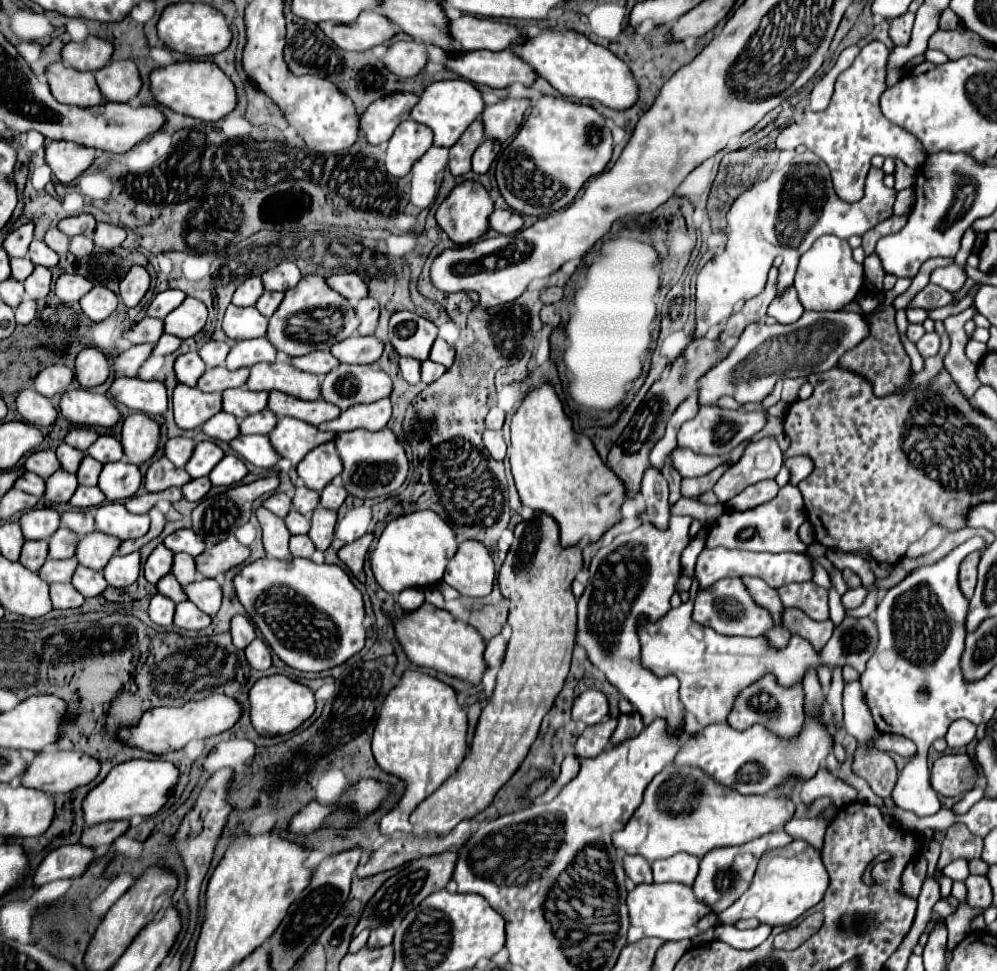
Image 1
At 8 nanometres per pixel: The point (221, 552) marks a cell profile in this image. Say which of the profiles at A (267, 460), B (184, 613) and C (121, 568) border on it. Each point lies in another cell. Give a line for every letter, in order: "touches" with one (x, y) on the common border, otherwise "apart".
A: apart
B: apart
C: apart

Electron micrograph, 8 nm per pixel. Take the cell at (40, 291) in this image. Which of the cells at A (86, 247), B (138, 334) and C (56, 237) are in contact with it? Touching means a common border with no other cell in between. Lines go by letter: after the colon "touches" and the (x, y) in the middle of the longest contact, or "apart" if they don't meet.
A: apart
B: apart
C: apart

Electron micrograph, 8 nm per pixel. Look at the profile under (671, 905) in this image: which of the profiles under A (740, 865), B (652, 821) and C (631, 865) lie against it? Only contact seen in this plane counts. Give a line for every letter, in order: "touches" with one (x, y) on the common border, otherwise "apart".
A: touches (703, 902)
B: apart
C: touches (644, 882)

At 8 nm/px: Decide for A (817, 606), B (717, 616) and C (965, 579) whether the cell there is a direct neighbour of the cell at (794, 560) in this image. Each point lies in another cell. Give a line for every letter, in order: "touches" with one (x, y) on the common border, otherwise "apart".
A: touches (793, 583)
B: touches (719, 579)
C: apart

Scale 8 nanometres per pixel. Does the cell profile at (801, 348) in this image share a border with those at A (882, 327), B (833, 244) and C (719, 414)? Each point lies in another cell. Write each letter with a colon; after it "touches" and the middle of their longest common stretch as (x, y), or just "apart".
A: touches (860, 342)
B: touches (823, 311)
C: touches (708, 403)

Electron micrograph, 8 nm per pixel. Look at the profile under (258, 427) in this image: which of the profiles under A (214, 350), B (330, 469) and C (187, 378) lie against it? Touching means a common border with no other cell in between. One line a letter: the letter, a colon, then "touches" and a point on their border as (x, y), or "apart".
A: apart
B: apart
C: apart

